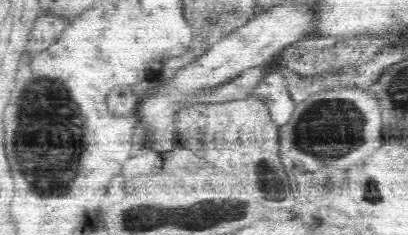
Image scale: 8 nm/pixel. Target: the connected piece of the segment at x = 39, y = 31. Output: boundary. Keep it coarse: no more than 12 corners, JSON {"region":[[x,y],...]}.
{"region":[[40,16],[28,34],[28,52],[56,42],[68,17]]}

